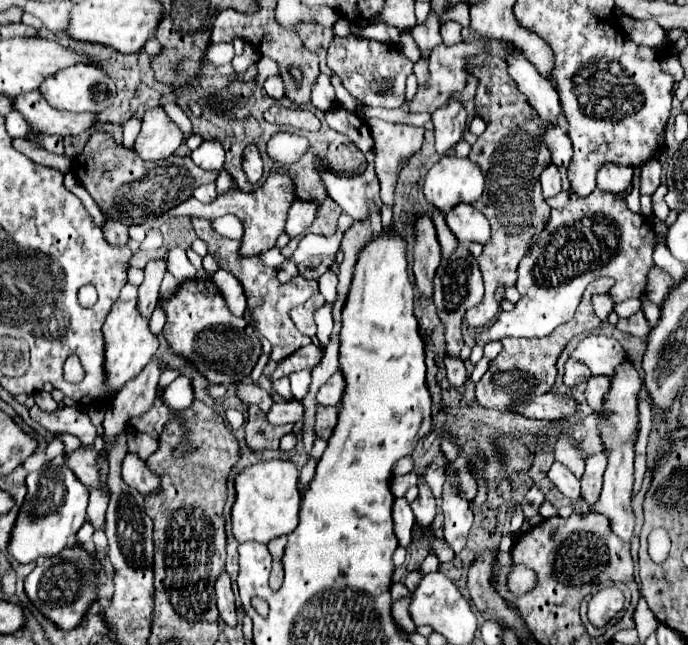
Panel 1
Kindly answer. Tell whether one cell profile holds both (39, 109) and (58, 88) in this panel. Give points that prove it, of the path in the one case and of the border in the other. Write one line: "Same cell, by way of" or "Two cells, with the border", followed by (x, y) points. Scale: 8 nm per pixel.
Two cells, with the border (39, 89), (45, 100), (57, 110), (66, 110), (74, 113), (94, 113), (96, 115)

